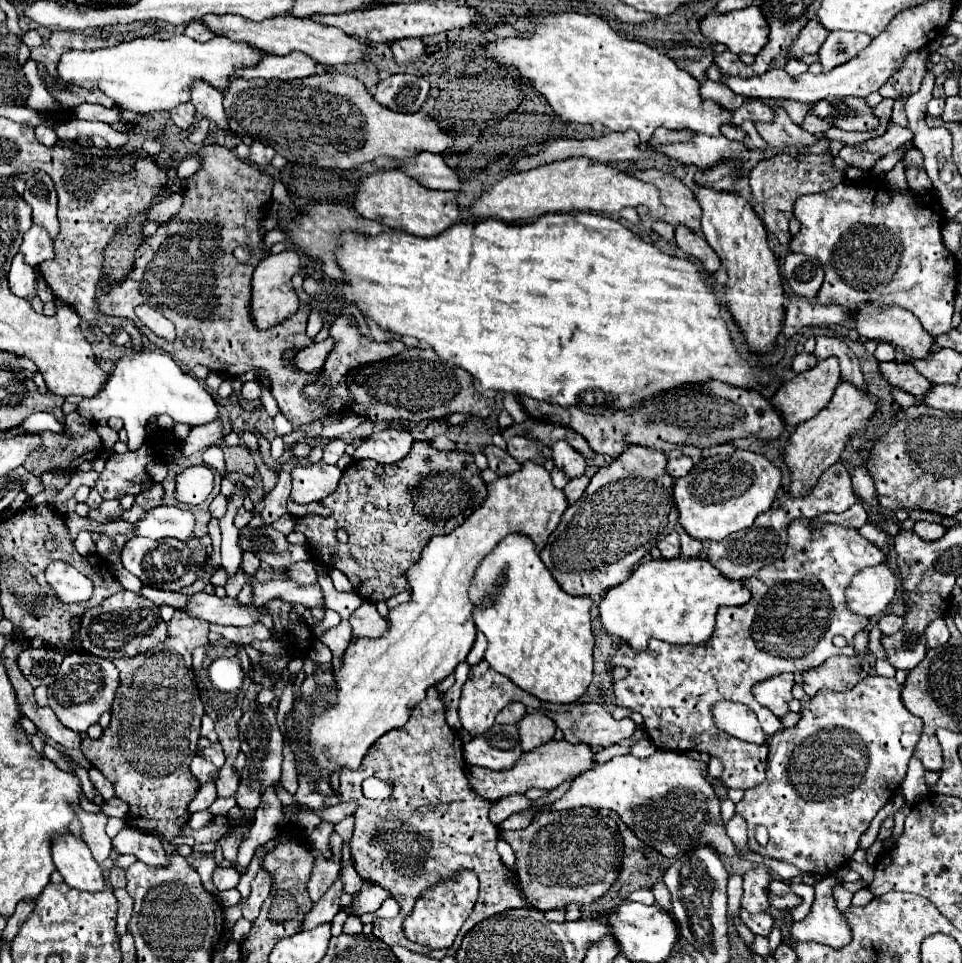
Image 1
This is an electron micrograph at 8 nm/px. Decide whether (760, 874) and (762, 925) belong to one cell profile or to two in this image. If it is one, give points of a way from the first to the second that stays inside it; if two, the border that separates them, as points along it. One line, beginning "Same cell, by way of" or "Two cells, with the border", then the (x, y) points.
Two cells, with the border (742, 907), (745, 908), (745, 910), (748, 910), (752, 913), (762, 911), (769, 912), (769, 914), (771, 914), (771, 916), (775, 920)

